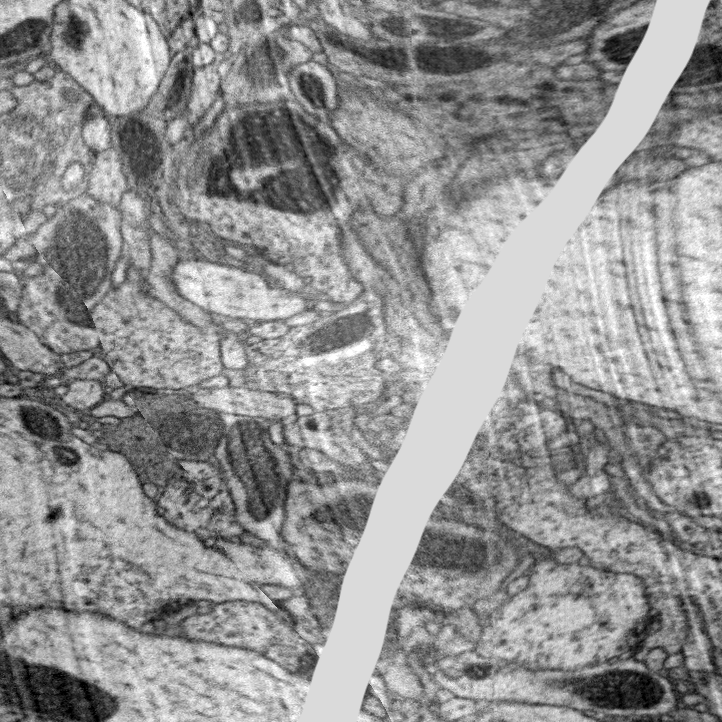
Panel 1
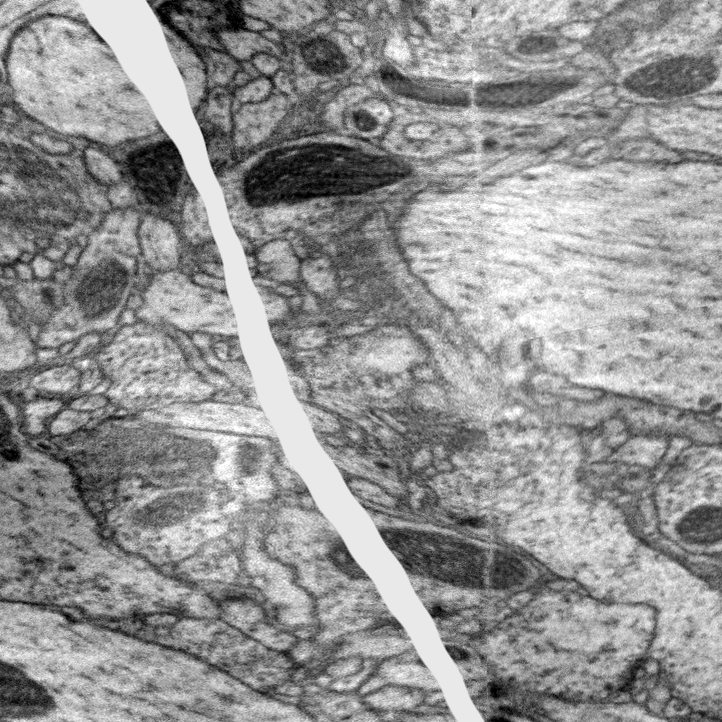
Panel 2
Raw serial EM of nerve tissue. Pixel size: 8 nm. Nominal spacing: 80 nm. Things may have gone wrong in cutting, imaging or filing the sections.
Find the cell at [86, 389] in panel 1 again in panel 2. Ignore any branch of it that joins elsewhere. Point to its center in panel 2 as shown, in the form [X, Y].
[36, 411]

